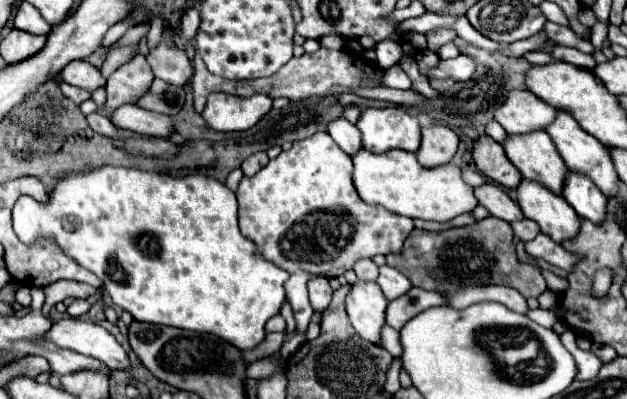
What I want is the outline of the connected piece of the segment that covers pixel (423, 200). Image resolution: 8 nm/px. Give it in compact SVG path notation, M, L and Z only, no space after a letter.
M361 149L351 159L353 185L359 197L369 205L379 205L391 213L399 213L411 219L429 221L449 221L461 213L469 213L477 205L473 187L463 181L461 171L451 163L435 169L425 169L419 165L415 153L401 149L391 149L381 155Z

